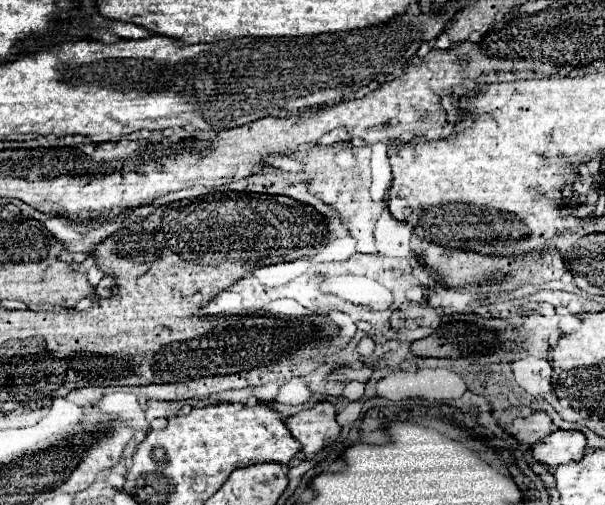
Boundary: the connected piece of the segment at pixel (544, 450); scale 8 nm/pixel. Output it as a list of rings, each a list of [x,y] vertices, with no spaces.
[[[557,430],[537,446],[531,446],[531,454],[537,462],[555,468],[559,464],[579,462],[585,456],[585,448],[587,448],[587,440],[583,432]]]

